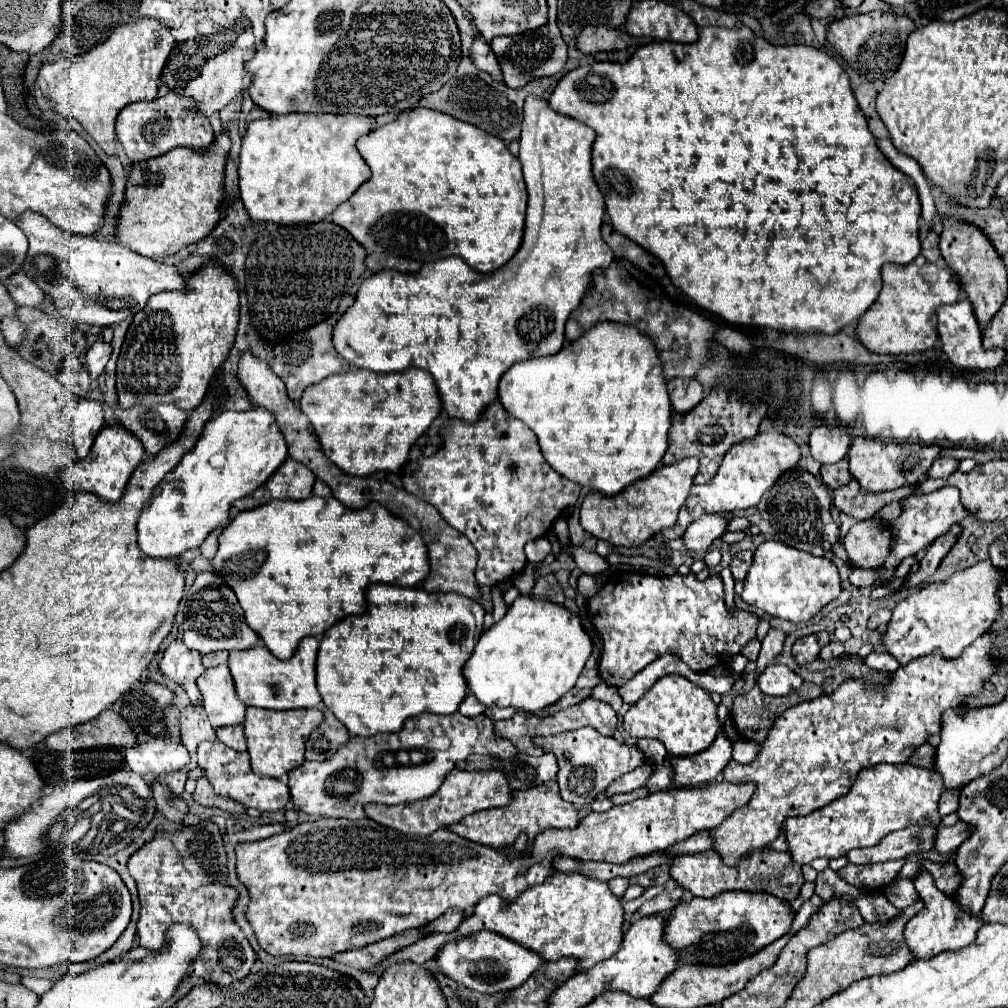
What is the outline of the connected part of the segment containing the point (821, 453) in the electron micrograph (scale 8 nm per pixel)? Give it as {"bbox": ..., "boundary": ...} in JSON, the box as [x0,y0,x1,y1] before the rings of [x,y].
{"bbox":[809,424,851,464],"boundary":[[[819,424],[811,430],[809,448],[811,456],[821,464],[835,464],[847,456],[851,436],[843,428],[829,428]]]}

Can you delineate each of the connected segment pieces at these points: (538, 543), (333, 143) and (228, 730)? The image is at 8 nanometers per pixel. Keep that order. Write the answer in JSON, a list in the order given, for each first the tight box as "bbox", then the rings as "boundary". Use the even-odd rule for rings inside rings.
[{"bbox":[525,538,551,562],"boundary":[[[535,538],[525,544],[525,554],[529,562],[543,562],[551,554],[551,542],[547,538]]]},{"bbox":[239,112,375,224],"boundary":[[[293,112],[283,116],[273,114],[269,118],[253,120],[243,136],[239,162],[239,196],[251,220],[275,224],[313,224],[331,216],[341,202],[345,202],[363,182],[371,178],[371,170],[359,156],[355,144],[361,136],[373,130],[373,124],[375,116],[311,112]]]},{"bbox":[217,726,247,752],"boundary":[[[225,726],[225,728],[219,728],[217,730],[217,738],[237,750],[237,752],[245,752],[247,750],[247,744],[245,744],[245,736],[243,736],[243,726]]]}]

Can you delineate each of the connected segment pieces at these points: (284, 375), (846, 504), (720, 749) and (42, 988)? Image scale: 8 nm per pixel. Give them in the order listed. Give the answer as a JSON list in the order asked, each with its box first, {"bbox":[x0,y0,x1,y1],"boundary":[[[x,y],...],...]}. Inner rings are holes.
[{"bbox":[271,314,349,400],"boundary":[[[339,314],[329,316],[321,324],[313,326],[309,330],[297,332],[297,334],[289,336],[285,342],[275,346],[275,362],[271,364],[271,370],[285,382],[287,392],[293,400],[299,400],[307,386],[311,386],[311,384],[315,384],[315,382],[319,382],[331,374],[339,374],[339,372],[349,370],[347,360],[341,360],[341,356],[335,352],[333,340],[331,340],[337,320],[339,320]]]},{"bbox":[833,480,915,520],"boundary":[[[851,480],[843,488],[833,490],[833,504],[839,512],[843,512],[847,516],[853,516],[857,520],[869,520],[883,506],[887,506],[895,500],[903,500],[903,498],[911,496],[913,492],[915,492],[915,486],[897,488],[897,490],[891,490],[891,492],[869,494],[869,492],[859,492],[859,484],[855,484],[855,480]]]},{"bbox":[673,734,733,786],"boundary":[[[717,734],[715,742],[695,754],[685,758],[673,758],[673,770],[675,770],[675,784],[677,786],[695,786],[703,782],[715,780],[717,774],[723,772],[725,764],[733,758],[733,744],[727,736]]]},{"bbox":[21,976,53,996],"boundary":[[[25,976],[21,982],[23,982],[29,990],[35,990],[35,994],[39,994],[39,996],[43,996],[43,994],[53,986],[53,982],[51,982],[51,980],[43,980],[43,978],[29,978],[29,976]]]}]

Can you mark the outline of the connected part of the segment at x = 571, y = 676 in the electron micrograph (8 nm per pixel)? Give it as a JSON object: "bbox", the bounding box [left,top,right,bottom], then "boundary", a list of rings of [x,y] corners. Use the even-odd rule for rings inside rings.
{"bbox":[463,596,593,712],"boundary":[[[517,596],[517,600],[509,606],[505,618],[499,620],[489,632],[485,632],[479,638],[473,656],[467,660],[463,668],[463,676],[467,680],[469,692],[481,704],[499,708],[513,706],[517,710],[535,712],[555,704],[565,692],[569,692],[575,686],[591,652],[593,652],[593,642],[583,630],[577,614],[549,600],[533,600],[529,596]]]}

